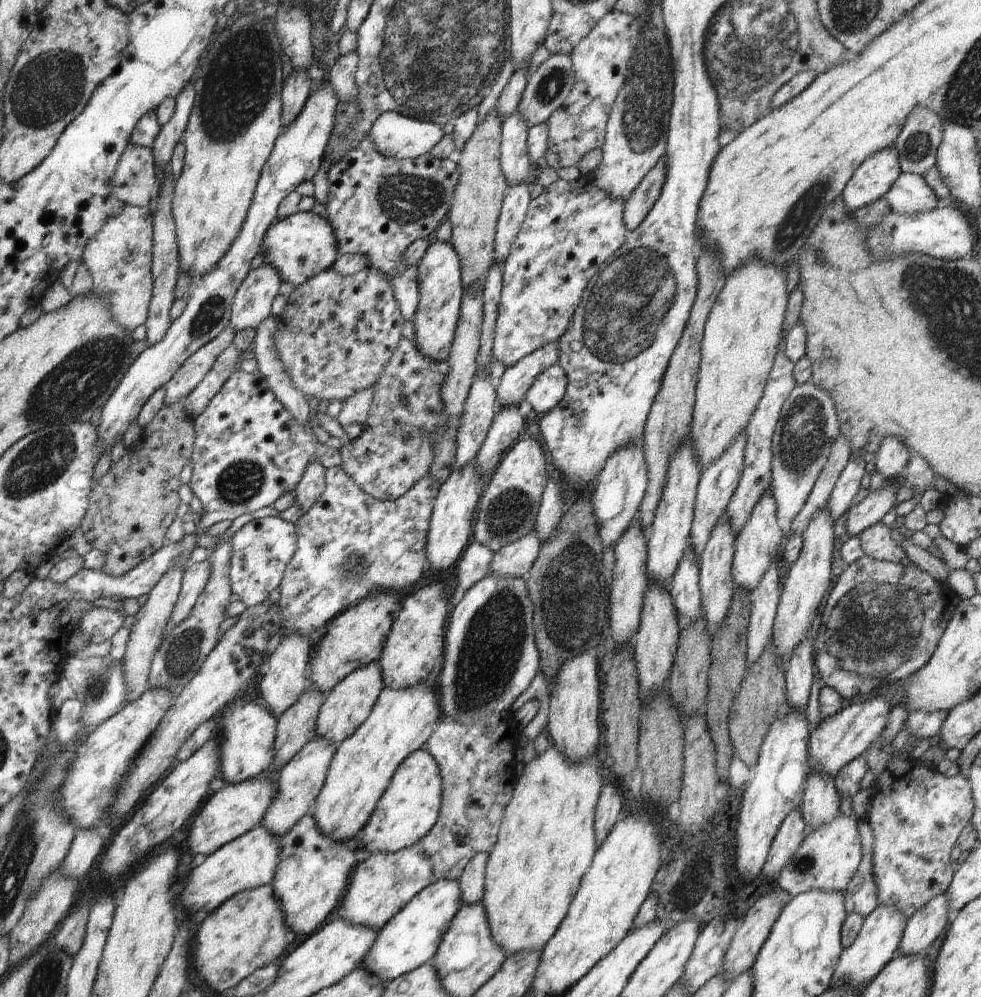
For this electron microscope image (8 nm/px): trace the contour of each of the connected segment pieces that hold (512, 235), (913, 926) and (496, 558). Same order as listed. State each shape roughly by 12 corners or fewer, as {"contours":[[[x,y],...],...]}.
{"contours":[[[527,185],[509,186],[501,206],[494,258],[505,263],[529,209]],[[945,894],[907,920],[898,954],[924,957],[946,930]],[[535,533],[493,554],[490,574],[525,577],[541,542]]]}

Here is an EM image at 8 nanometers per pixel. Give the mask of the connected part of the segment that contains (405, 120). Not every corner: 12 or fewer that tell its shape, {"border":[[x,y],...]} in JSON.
{"border":[[388,111],[368,132],[386,157],[415,159],[442,140],[443,127]]}

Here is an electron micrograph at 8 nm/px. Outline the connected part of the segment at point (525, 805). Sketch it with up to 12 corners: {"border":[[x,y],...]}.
{"border":[[596,755],[520,768],[481,902],[542,952],[598,850]]}

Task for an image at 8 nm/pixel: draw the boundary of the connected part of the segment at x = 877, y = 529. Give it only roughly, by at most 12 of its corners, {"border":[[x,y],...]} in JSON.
{"border":[[882,522],[858,538],[865,554],[900,563],[906,553]]}

